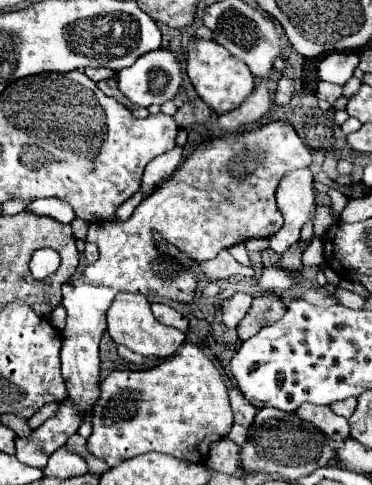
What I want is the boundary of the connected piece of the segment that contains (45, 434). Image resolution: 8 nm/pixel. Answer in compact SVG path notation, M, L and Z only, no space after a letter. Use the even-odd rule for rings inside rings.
M69 399L59 403L59 413L45 421L27 437L17 437L17 459L29 467L43 469L53 451L63 447L67 439L79 429L83 417L77 415L77 409Z

